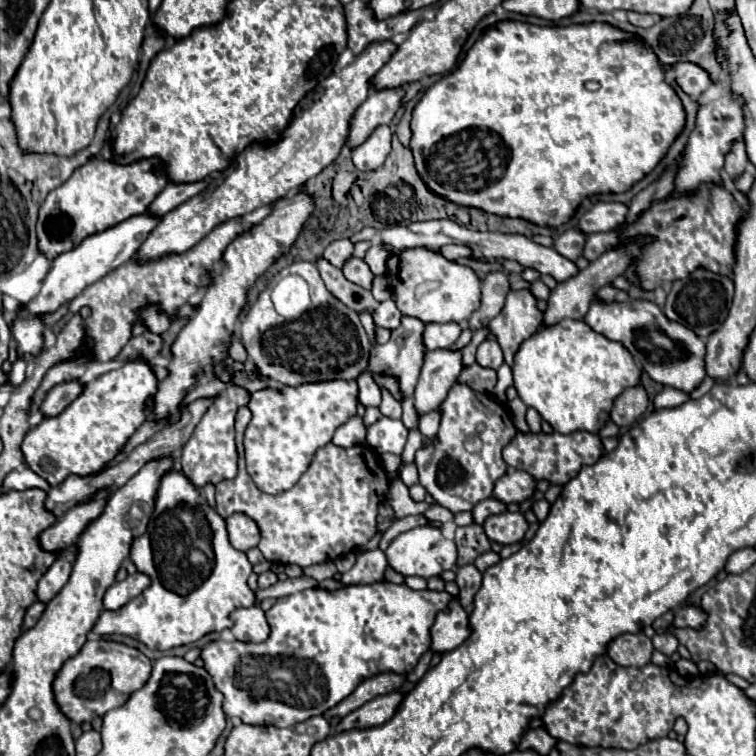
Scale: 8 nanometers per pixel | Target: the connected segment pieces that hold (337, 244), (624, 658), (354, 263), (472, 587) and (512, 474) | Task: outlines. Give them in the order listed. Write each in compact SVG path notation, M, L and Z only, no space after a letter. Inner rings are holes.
M334 240L330 246L326 246L322 258L326 258L332 266L340 268L350 256L352 256L354 244L350 240Z
M638 632L638 634L622 634L608 644L606 654L620 666L644 666L650 662L652 656L652 640Z
M350 258L350 262L346 262L346 266L342 266L342 272L344 272L344 276L346 276L350 282L354 282L354 284L370 290L374 276L372 276L372 272L370 272L370 268L366 266L364 260L360 260L360 258Z
M474 564L456 568L456 584L460 588L460 594L458 594L460 604L470 612L472 604L474 604L474 596L482 586L482 574L478 572L478 568Z
M508 470L494 486L494 498L510 504L510 502L524 502L532 498L536 490L536 480L522 470Z

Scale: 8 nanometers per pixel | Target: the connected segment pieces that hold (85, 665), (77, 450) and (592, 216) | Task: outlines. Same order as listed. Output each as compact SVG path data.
M88 640L82 650L70 658L58 672L52 688L60 710L72 722L90 722L94 716L104 716L108 710L124 706L132 692L140 690L152 670L152 660L138 648L112 642L112 640Z
M126 362L120 370L102 374L100 378L92 380L90 384L84 386L84 392L58 416L44 418L36 428L32 428L24 442L22 442L22 452L24 460L30 466L32 472L42 476L50 486L58 486L64 482L70 474L76 476L90 476L92 472L100 470L106 462L110 462L120 448L126 444L126 440L144 424L144 420L150 416L150 398L156 394L158 380L150 366L146 362Z
M598 202L580 218L580 230L586 234L608 232L624 222L626 212L628 206L622 202Z

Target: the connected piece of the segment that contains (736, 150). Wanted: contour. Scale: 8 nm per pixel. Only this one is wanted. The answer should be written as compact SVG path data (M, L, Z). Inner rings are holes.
M736 142L732 146L732 152L726 156L726 164L724 164L728 178L736 180L738 176L742 176L744 170L746 170L746 164L748 164L748 156L746 156L746 150L744 150L744 142Z

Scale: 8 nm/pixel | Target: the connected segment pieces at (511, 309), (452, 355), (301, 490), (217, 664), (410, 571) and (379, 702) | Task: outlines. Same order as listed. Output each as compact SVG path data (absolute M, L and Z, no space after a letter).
M512 290L506 298L502 314L490 320L488 330L498 340L506 364L512 364L518 346L542 326L542 312L530 290Z
M432 350L424 354L424 364L416 384L414 400L418 414L432 412L446 398L450 386L462 372L462 350Z
M240 408L236 416L236 444L238 444L238 476L216 484L216 510L222 518L234 512L252 518L262 534L258 550L270 562L298 564L300 568L336 560L354 548L364 546L376 534L378 506L390 488L390 476L380 466L378 456L370 446L358 444L350 448L334 446L332 442L318 448L308 470L300 480L282 494L266 494L258 490L244 466L244 432L252 414Z
M376 582L368 586L344 586L334 592L322 588L310 588L276 600L268 610L270 636L266 642L224 642L214 640L202 648L206 672L214 678L214 686L224 694L224 714L228 718L240 718L244 724L272 724L278 728L304 722L312 716L322 716L338 702L342 702L354 688L380 672L408 674L414 670L418 658L430 646L430 626L440 610L450 602L448 592L410 590L406 584Z
M418 526L414 530L408 530L394 538L390 546L384 550L386 560L392 570L396 570L402 576L420 576L420 578L432 578L438 576L444 570L452 570L456 566L456 546L452 540L446 540L442 532L436 526Z
M390 692L384 696L378 696L358 710L344 716L338 724L338 730L352 730L352 728L370 728L380 726L382 722L388 722L394 716L394 710L398 710L404 694L402 692Z

